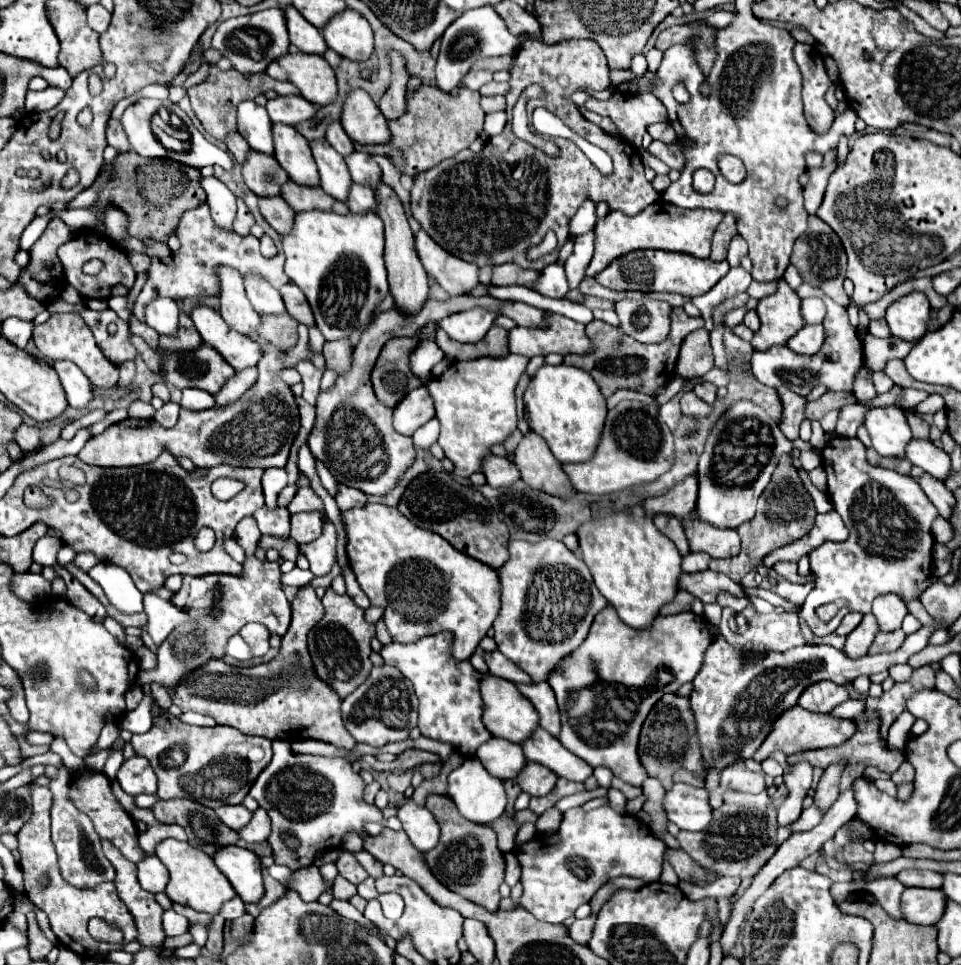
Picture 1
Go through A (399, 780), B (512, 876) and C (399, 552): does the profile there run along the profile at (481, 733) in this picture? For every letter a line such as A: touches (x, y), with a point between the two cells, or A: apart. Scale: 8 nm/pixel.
A: apart
B: apart
C: touches (433, 634)

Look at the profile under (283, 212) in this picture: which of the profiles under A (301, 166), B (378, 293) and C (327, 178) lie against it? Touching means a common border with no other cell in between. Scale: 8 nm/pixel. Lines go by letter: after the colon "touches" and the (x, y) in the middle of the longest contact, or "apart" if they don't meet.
A: apart
B: touches (291, 226)
C: apart

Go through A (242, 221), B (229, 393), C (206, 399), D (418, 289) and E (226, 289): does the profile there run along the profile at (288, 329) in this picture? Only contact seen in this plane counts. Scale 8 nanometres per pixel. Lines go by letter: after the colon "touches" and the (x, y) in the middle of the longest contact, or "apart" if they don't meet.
A: apart
B: apart
C: apart
D: apart
E: touches (255, 326)

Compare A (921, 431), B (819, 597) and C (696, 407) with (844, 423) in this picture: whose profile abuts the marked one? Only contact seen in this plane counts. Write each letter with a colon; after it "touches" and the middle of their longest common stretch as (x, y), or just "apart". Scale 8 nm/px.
A: apart
B: touches (845, 437)
C: apart

